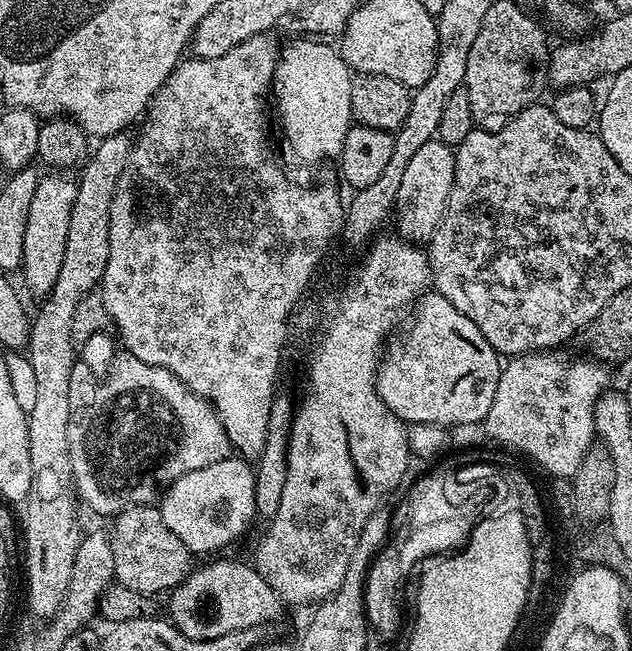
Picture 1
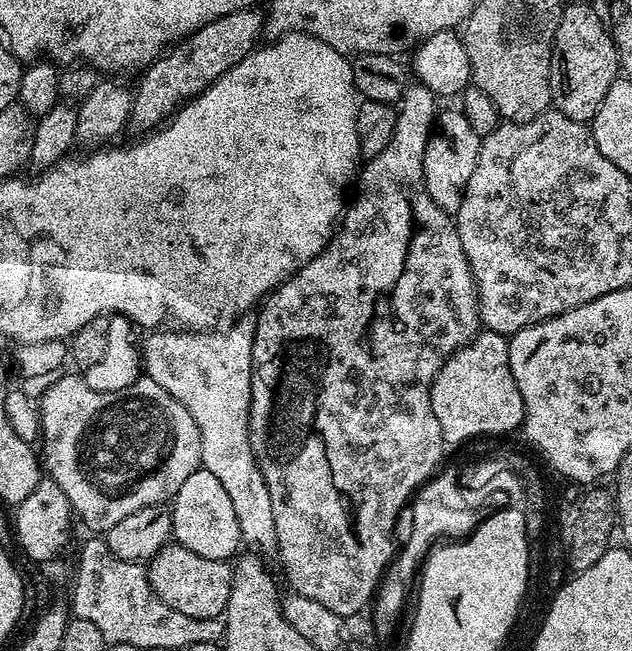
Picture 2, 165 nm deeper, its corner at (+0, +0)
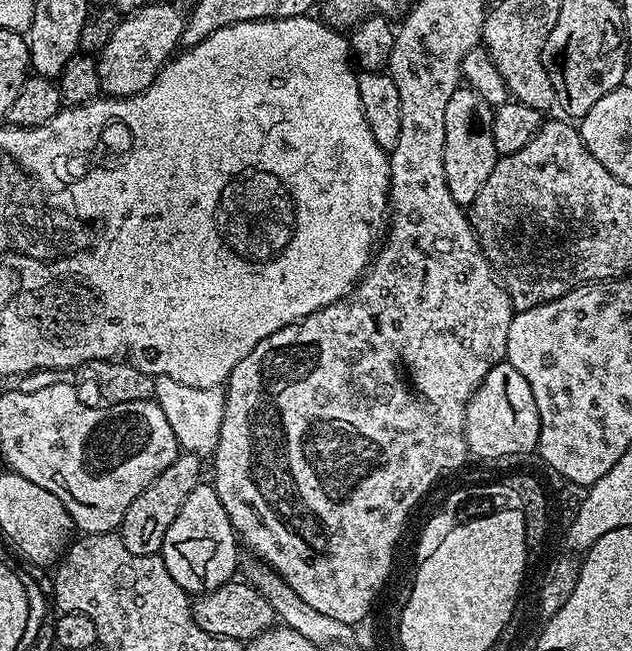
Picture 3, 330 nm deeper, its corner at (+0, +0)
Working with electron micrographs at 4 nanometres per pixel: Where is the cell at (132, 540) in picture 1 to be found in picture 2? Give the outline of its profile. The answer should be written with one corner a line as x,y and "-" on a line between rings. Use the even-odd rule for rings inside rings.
169,542
152,557
147,569
154,594
158,594
158,598
162,598
170,610
178,610
178,614
203,620
223,617
224,608
230,602
232,585
233,565
229,561
202,558
194,554
194,550
186,550
178,543

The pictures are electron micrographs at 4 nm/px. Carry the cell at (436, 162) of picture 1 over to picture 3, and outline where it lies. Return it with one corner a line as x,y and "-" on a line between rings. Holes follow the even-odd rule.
461,86
450,98
446,106
446,150
444,151
444,169
446,186
461,206
467,206
478,198
478,190
486,186
490,170
494,170
498,159
494,138
492,137
493,105
483,100
474,89

